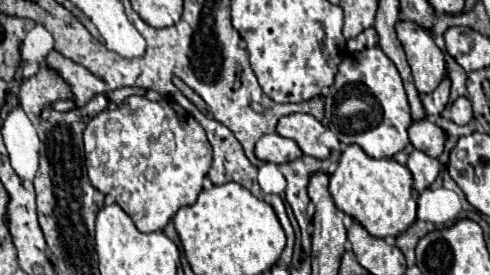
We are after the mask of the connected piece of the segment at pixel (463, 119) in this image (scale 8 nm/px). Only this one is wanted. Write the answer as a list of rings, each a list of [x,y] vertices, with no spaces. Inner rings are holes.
[[[460,96],[454,100],[454,104],[450,106],[450,118],[456,124],[468,124],[468,120],[472,118],[472,104],[466,96]]]

